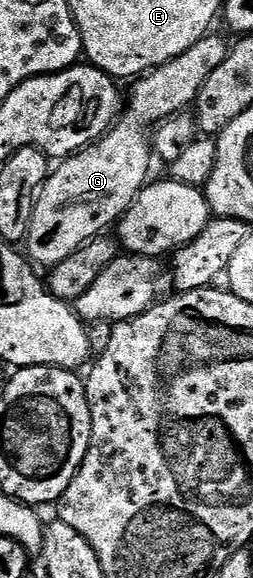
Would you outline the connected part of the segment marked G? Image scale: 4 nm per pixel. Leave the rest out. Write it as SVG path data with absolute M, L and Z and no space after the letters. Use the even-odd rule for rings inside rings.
M207 34L203 40L196 42L192 50L184 50L174 60L162 64L133 81L134 89L128 92L128 103L124 111L119 115L115 125L100 140L83 148L82 151L66 157L51 171L50 176L44 182L44 186L38 192L34 202L34 213L32 214L32 226L28 230L24 241L24 252L35 265L43 264L46 270L54 267L55 264L64 262L68 254L76 254L84 242L88 242L94 236L103 235L109 226L117 225L122 215L130 209L134 199L139 192L146 187L150 172L150 156L152 158L152 136L146 133L146 128L153 129L189 109L197 101L198 91L208 82L208 78L224 62L228 51L228 43L222 36Z

